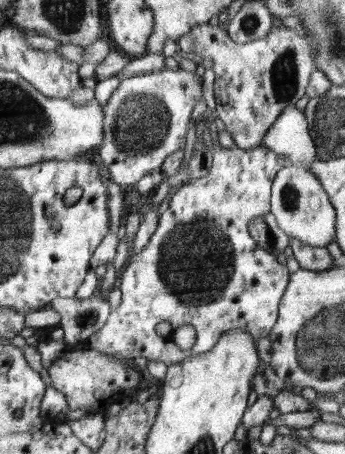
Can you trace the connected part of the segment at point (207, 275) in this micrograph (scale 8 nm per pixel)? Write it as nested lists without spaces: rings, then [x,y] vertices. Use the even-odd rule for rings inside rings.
[[[214,143],[213,146],[215,147],[216,154],[211,171],[205,177],[191,180],[189,183],[182,185],[175,191],[171,197],[168,209],[161,214],[157,231],[152,235],[150,242],[145,246],[143,251],[135,253],[130,257],[129,263],[126,266],[127,268],[117,282],[122,293],[122,302],[117,309],[112,309],[112,313],[110,314],[107,323],[99,329],[98,333],[95,333],[90,338],[89,342],[86,343],[93,351],[101,351],[103,354],[116,358],[123,358],[125,360],[137,359],[137,357],[141,356],[145,357],[147,361],[164,361],[169,366],[176,361],[188,359],[189,356],[209,353],[211,349],[216,348],[220,343],[221,337],[223,337],[225,333],[235,330],[247,331],[247,333],[251,333],[256,339],[261,339],[268,337],[273,332],[273,328],[280,319],[280,304],[288,289],[292,274],[287,271],[285,265],[277,261],[276,256],[265,251],[265,249],[257,243],[256,238],[252,236],[250,224],[257,217],[272,212],[272,187],[274,181],[281,169],[289,164],[285,162],[283,156],[275,153],[271,148],[266,148],[264,145],[249,150],[241,149],[239,147],[235,149],[220,149],[220,147],[214,145]],[[163,321],[169,322],[173,329],[182,326],[183,324],[194,325],[198,332],[195,346],[192,349],[183,351],[174,345],[169,337],[159,337],[159,335],[157,335],[157,325],[163,323]]]

